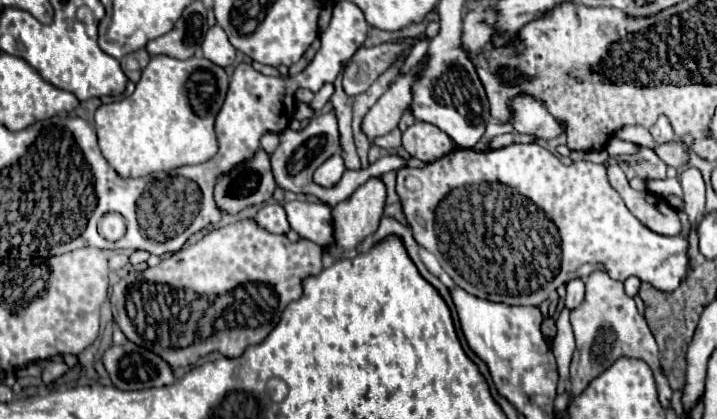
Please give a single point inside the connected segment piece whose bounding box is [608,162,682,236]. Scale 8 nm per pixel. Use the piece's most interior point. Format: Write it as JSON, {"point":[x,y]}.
{"point":[653,211]}

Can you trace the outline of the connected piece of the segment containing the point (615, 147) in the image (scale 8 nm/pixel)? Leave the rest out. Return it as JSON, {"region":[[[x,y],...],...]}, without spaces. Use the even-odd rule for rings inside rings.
{"region":[[[614,136],[614,138],[610,138],[606,150],[608,150],[608,154],[610,154],[612,158],[616,158],[616,156],[630,156],[630,154],[636,154],[636,152],[640,150],[640,146],[634,144],[634,142],[626,142],[626,140],[620,140],[620,138]]]}

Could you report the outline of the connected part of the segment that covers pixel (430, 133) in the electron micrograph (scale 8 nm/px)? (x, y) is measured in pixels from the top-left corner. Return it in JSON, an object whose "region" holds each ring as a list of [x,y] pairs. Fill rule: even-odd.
{"region":[[[426,122],[412,124],[402,134],[402,146],[410,156],[424,162],[434,162],[454,150],[454,142],[450,140],[450,136],[440,132],[440,128],[436,128],[434,124]]]}

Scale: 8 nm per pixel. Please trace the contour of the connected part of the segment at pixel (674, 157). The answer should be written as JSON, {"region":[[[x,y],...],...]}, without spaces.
{"region":[[[680,142],[660,144],[660,146],[656,146],[656,154],[658,154],[668,166],[674,166],[674,168],[682,166],[682,164],[688,160],[688,156],[686,156],[686,146],[680,144]]]}

